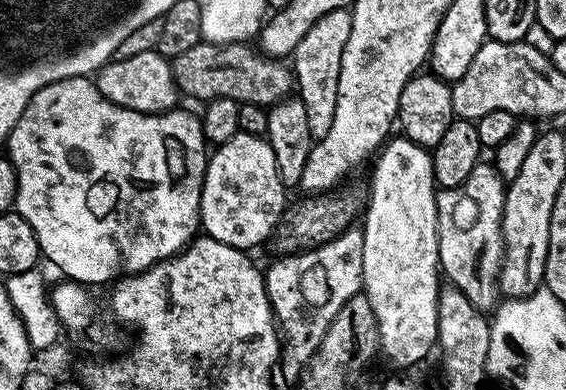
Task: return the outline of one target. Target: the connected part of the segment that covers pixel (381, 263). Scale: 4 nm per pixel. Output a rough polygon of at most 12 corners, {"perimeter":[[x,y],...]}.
{"perimeter":[[392,138],[366,200],[362,294],[379,351],[436,350],[437,184]]}

